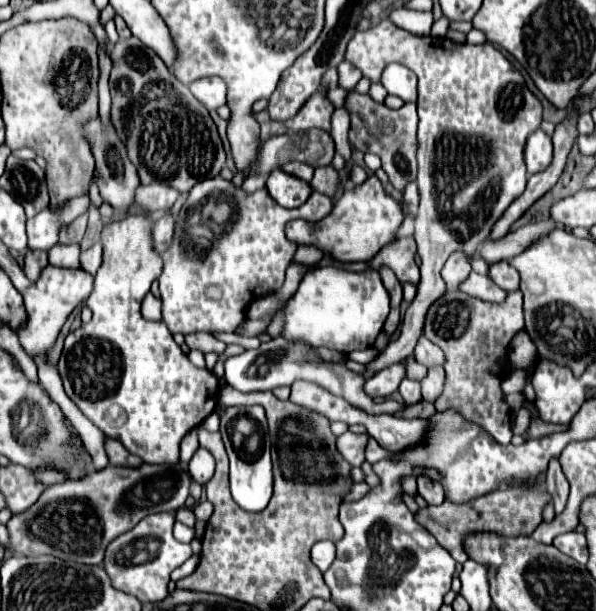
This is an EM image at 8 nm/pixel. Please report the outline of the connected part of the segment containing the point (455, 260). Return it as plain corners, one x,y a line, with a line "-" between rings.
457,250
457,254
451,254
449,258
447,258
447,262
445,262
445,268
443,268
443,278
445,278
445,282
447,282
447,286
449,288
457,288
459,286
459,282
463,282
467,276
469,276
469,272
471,272
471,258
477,258
479,254
475,252
475,254
461,254
459,250

